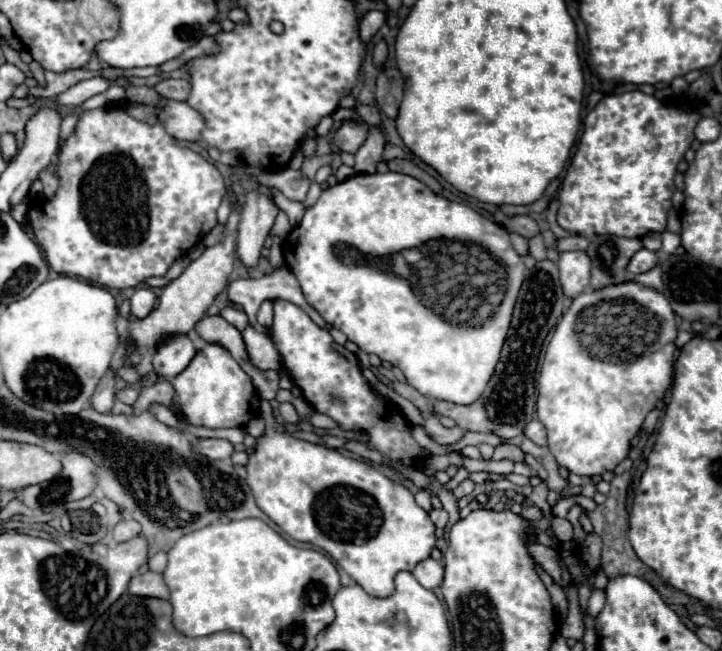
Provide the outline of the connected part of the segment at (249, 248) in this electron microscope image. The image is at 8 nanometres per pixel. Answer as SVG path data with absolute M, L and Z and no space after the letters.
M256 190L246 194L242 218L238 224L238 260L244 268L256 268L262 252L262 244L278 214L276 204Z

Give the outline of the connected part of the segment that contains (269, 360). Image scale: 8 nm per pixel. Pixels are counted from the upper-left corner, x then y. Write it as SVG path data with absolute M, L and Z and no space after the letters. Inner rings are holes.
M248 326L244 332L244 342L246 342L246 352L250 358L250 364L258 370L280 370L280 354L274 348L274 342L270 340L268 334L262 334Z

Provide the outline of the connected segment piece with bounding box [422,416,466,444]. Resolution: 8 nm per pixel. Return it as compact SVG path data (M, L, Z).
M426 416L422 428L430 434L432 440L436 440L438 444L454 444L458 442L466 432L460 428L460 426L454 426L454 428L444 428L434 416Z

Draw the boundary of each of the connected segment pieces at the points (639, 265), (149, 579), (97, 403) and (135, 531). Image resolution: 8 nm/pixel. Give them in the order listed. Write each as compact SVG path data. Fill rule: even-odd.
M642 248L642 250L638 250L638 252L632 256L632 260L630 260L630 264L628 264L628 272L636 276L636 274L640 274L640 272L648 272L650 268L658 266L658 262L660 262L660 258L658 258L656 252L650 252L650 250Z
M146 572L146 574L136 574L130 584L128 584L128 592L132 596L142 596L142 598L160 598L160 600L168 600L170 592L164 584L162 574L154 574L154 572Z
M108 372L100 382L98 382L98 386L96 386L96 390L94 390L94 394L92 394L92 408L96 410L96 412L100 412L100 414L110 414L110 410L112 410L112 404L114 404L114 384L116 384L116 380L114 380L114 374L112 372Z
M126 520L126 522L118 522L114 528L114 540L116 542L126 542L132 540L134 536L140 534L140 524L136 524L136 520Z

